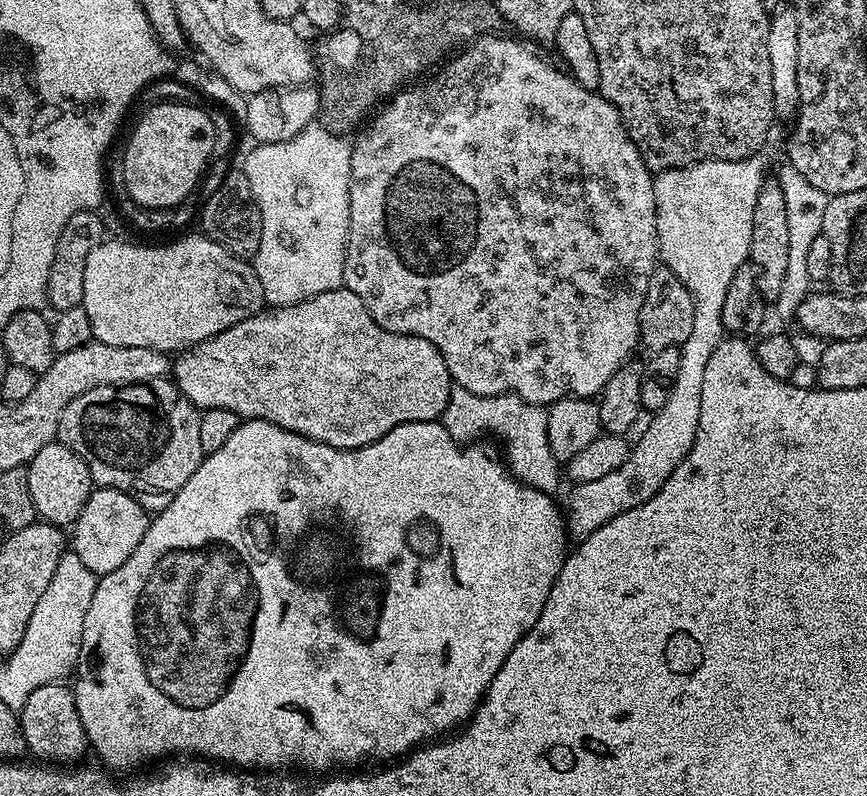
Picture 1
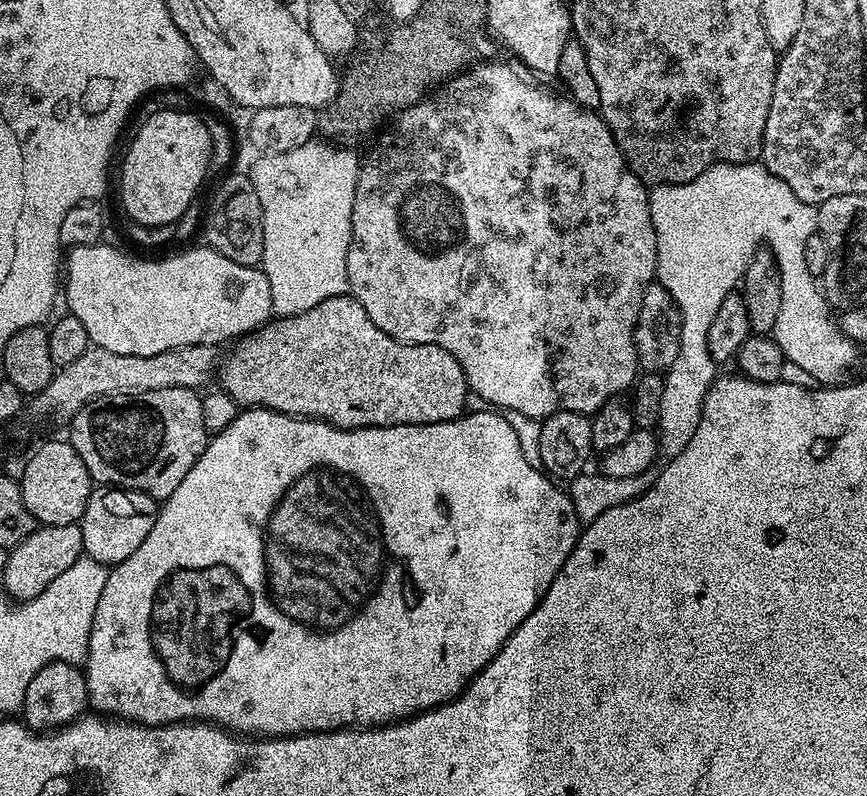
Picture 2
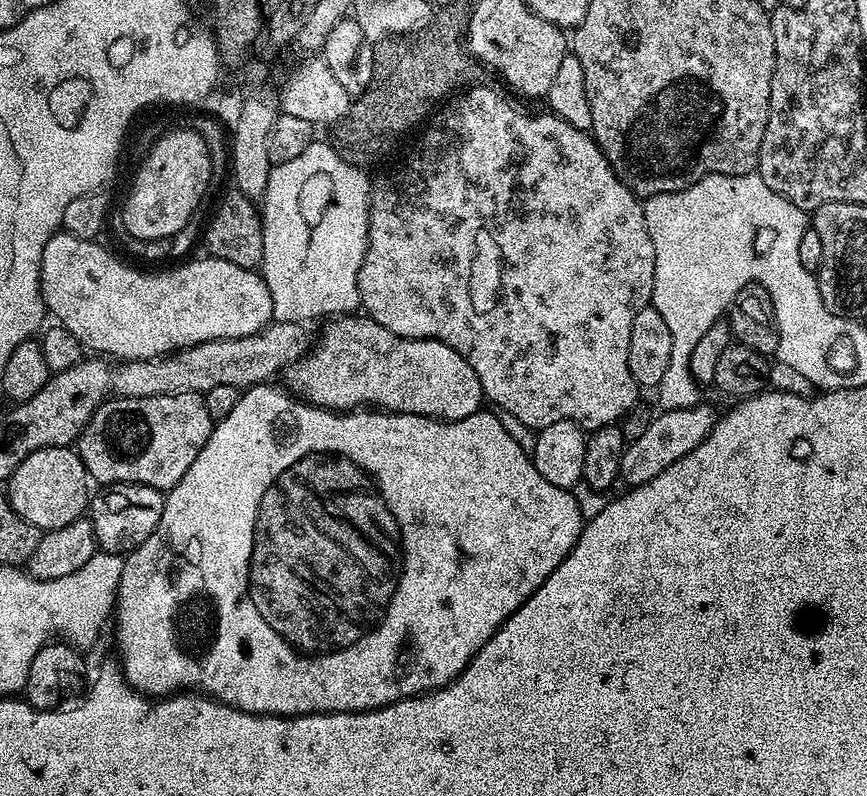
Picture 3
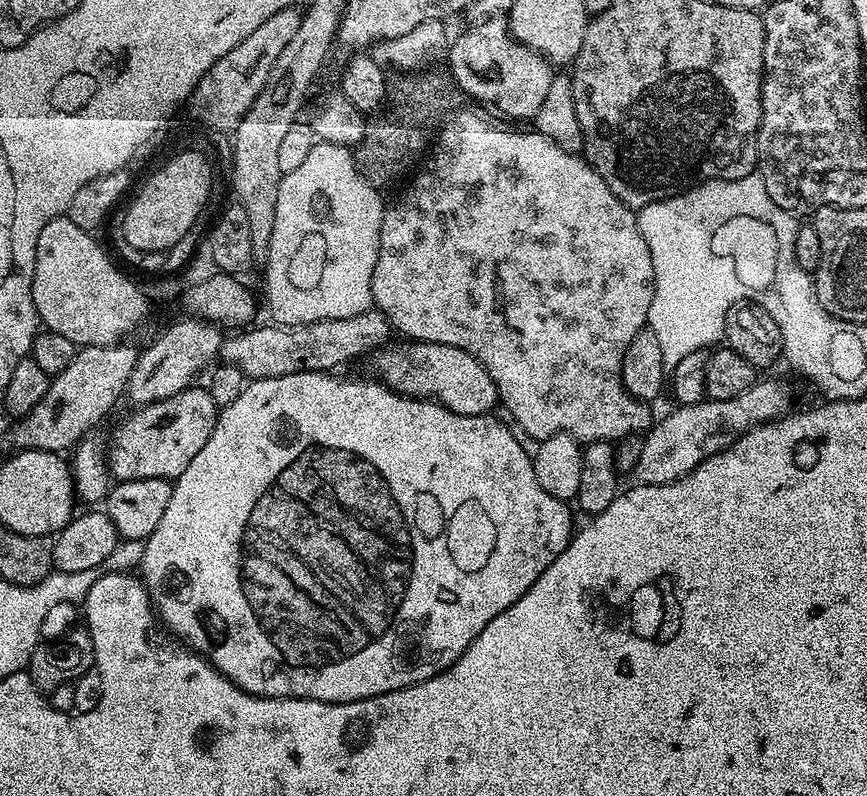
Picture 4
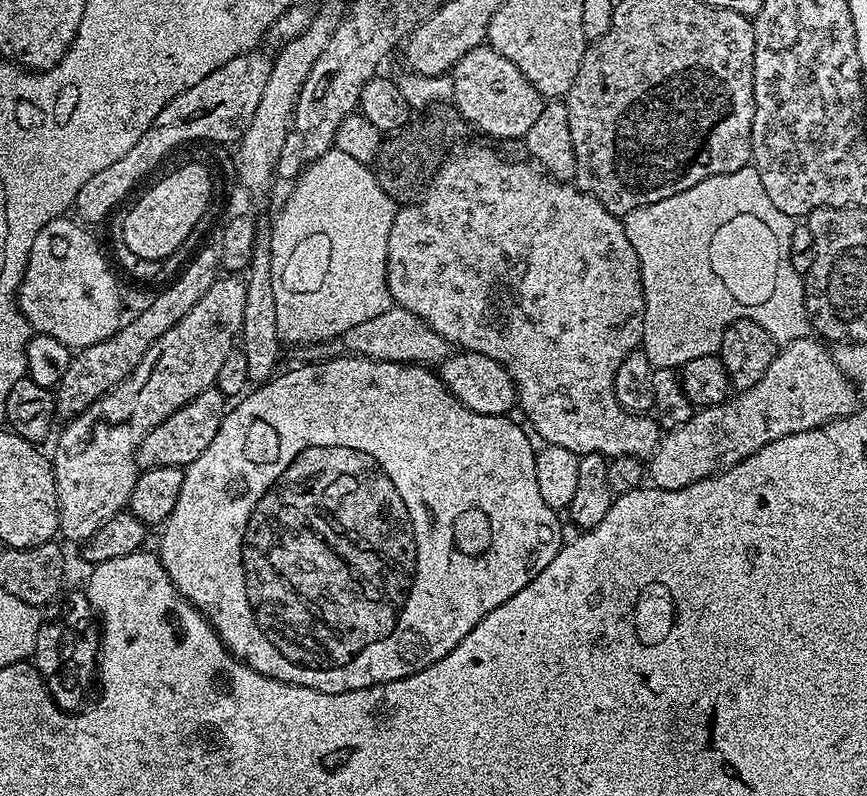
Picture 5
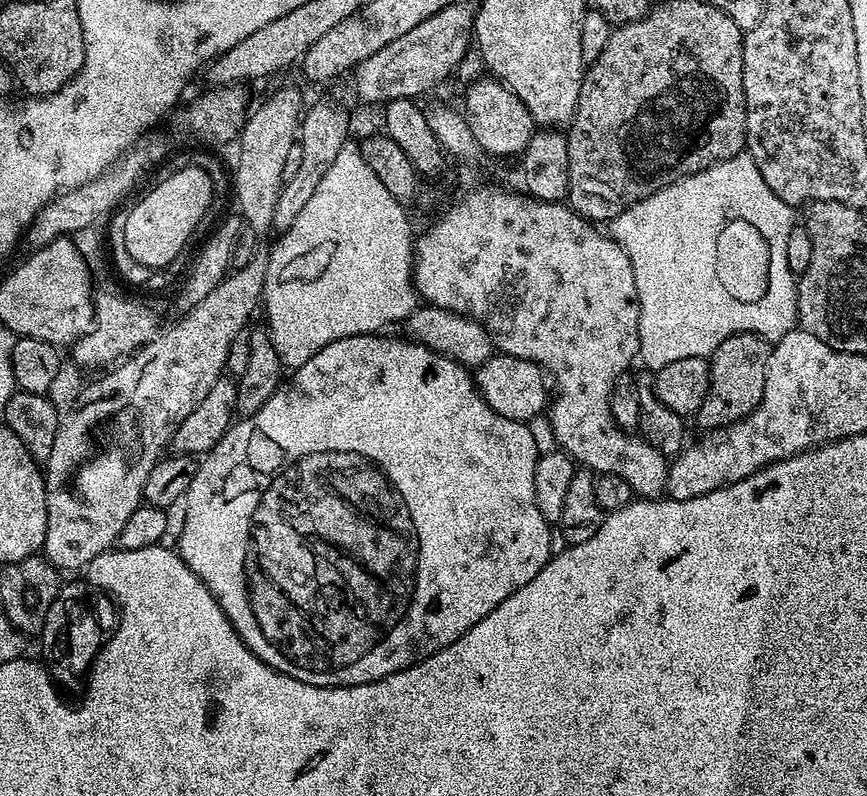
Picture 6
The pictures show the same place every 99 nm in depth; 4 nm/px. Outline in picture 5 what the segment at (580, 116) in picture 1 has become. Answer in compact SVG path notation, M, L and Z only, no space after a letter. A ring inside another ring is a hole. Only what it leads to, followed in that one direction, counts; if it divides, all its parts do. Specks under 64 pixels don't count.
M472 144L461 152L455 152L434 173L419 200L397 207L388 243L388 289L393 305L422 318L422 322L438 330L449 345L465 352L486 354L486 358L494 358L494 362L503 366L516 387L519 411L524 411L525 421L532 425L547 445L562 446L579 457L595 452L605 458L651 457L662 435L660 421L648 414L636 416L627 412L614 394L614 374L618 374L622 358L637 351L644 339L644 287L640 281L640 263L634 246L630 246L630 238L626 238L623 219L617 213L606 210L598 198L576 187L575 183L556 180L531 163L515 164L484 144Z

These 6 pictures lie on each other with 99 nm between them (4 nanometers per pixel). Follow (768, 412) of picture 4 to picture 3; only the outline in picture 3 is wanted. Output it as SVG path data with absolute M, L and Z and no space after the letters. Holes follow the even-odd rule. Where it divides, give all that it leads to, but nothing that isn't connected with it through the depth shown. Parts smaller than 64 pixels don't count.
M701 402L695 408L670 408L661 411L661 416L653 415L650 426L646 426L642 438L631 441L625 447L620 480L628 483L628 486L648 484L654 478L658 478L658 474L662 474L666 466L674 466L674 462L690 454L694 446L698 446L711 434L718 419L717 413L712 413L706 404Z

